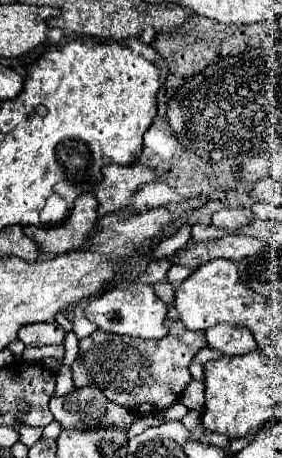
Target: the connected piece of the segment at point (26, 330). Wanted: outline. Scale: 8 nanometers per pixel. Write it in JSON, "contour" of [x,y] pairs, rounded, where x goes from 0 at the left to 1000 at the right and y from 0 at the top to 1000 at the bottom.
{"contour":[[[113,705],[64,723],[64,740],[92,758],[156,758],[156,753],[220,753],[227,718],[206,705]]]}

